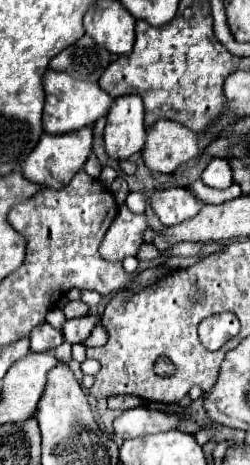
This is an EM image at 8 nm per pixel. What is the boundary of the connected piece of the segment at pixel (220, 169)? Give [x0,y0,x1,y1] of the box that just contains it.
[202,159,232,189]

